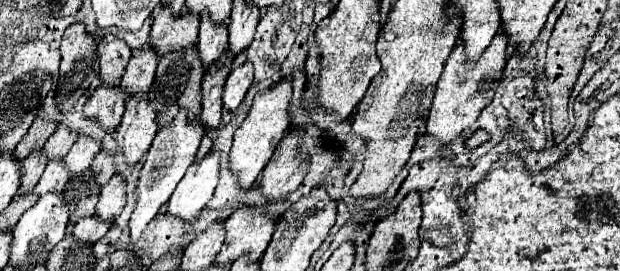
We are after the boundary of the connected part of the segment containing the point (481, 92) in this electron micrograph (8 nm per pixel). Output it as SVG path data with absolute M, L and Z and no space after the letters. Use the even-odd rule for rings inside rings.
M502 31L496 33L496 37L492 39L492 43L484 51L484 55L476 63L466 63L464 47L458 41L454 51L450 53L450 59L446 61L442 77L436 85L436 93L434 93L434 101L430 107L430 115L428 115L424 133L442 141L444 145L450 145L452 141L456 141L462 135L462 131L478 119L480 111L488 103L492 103L498 81L502 79L504 65L506 65L506 43L504 43Z

